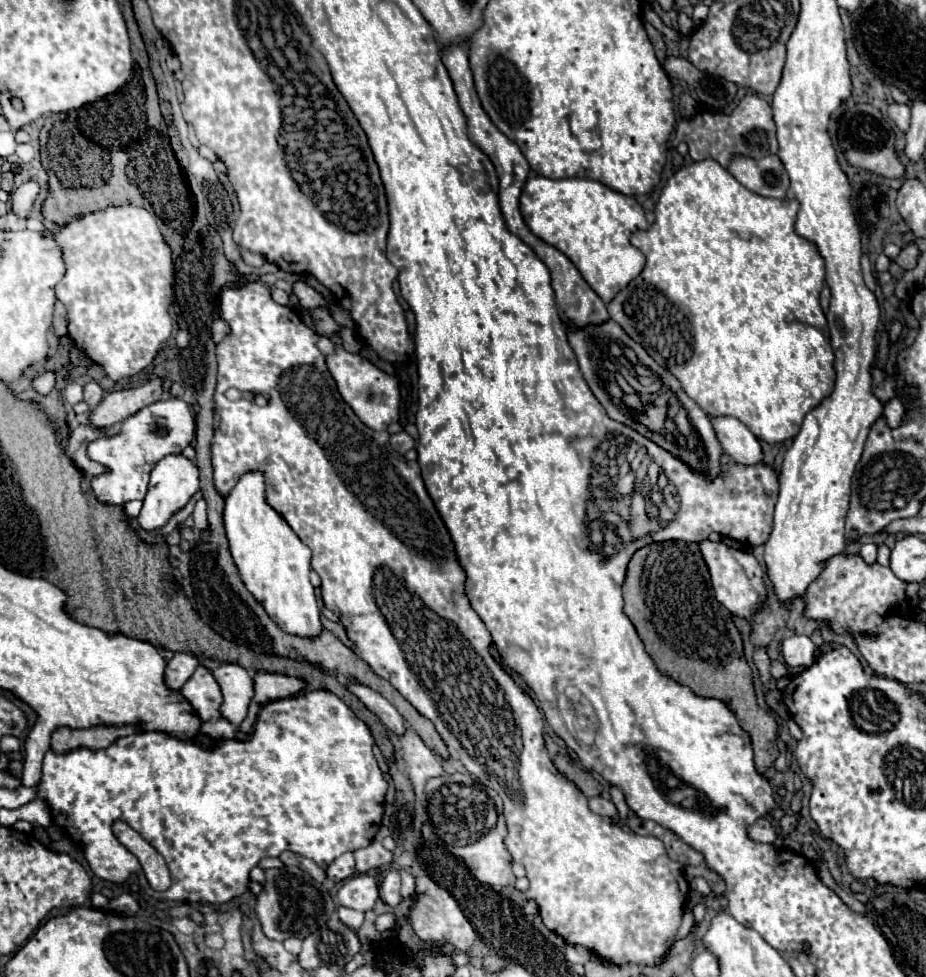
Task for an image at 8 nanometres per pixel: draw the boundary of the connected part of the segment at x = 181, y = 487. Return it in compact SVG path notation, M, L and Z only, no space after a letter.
M169 454L163 460L155 464L151 470L151 482L149 482L149 492L143 500L143 510L139 514L139 526L145 530L155 530L161 528L177 510L181 510L191 496L199 490L199 468L197 462L183 456L183 454Z

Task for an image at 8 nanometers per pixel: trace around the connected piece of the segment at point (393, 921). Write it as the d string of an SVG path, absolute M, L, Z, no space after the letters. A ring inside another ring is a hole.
M393 913L382 914L377 917L375 926L380 933L386 930L393 930L397 926L397 916Z

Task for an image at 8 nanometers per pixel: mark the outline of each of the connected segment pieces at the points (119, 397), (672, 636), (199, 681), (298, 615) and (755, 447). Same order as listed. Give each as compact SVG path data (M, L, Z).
M151 378L139 388L129 388L129 390L119 390L119 392L109 392L101 404L91 412L91 424L97 428L109 428L141 408L161 400L163 394L163 380L161 378Z
M683 540L653 542L639 548L627 564L623 582L625 614L635 624L649 656L661 672L691 686L701 696L727 700L743 728L751 734L755 764L759 772L773 766L777 752L777 722L759 704L753 688L751 668L743 654L741 634L713 594L711 576L697 544Z
M199 666L193 676L187 680L187 684L181 688L181 694L191 702L195 712L199 714L203 722L203 732L221 742L221 740L235 740L237 726L233 726L223 714L223 694L219 688L219 682L215 680L211 668Z
M245 472L237 480L235 488L225 496L223 518L239 576L255 600L263 604L269 618L289 634L317 636L323 626L319 620L315 590L309 582L311 550L299 540L283 516L269 506L263 472Z
M733 416L711 418L711 422L725 454L729 454L733 462L743 466L755 466L763 462L765 454L761 450L761 444L745 424Z

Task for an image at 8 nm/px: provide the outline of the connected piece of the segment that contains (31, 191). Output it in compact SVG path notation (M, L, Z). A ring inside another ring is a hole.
M25 182L25 184L21 184L21 186L15 190L15 194L11 196L13 212L15 212L17 216L27 216L27 214L29 214L29 208L31 208L35 196L37 196L37 192L39 192L39 186L37 186L35 182Z

